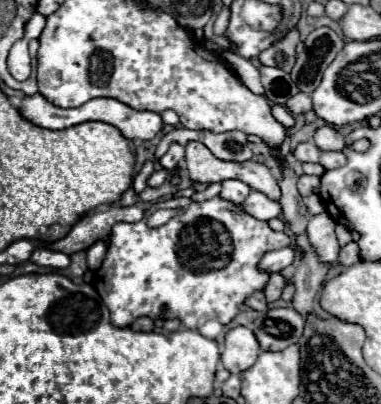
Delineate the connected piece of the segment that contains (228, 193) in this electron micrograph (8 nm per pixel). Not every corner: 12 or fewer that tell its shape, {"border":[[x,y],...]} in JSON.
{"border":[[237,179],[221,183],[219,197],[241,203],[249,195],[249,185]]}

